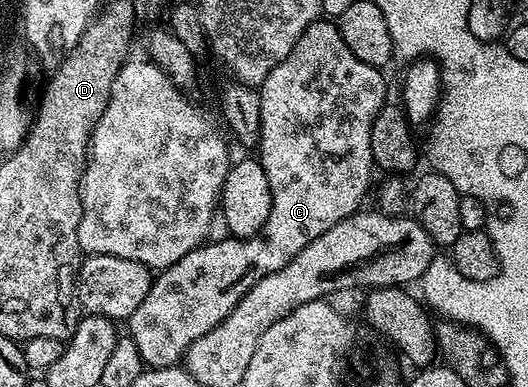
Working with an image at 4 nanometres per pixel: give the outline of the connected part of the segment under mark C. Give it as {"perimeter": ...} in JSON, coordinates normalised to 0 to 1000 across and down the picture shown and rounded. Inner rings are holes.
{"perimeter":[[[617,47],[595,52],[578,78],[578,88],[570,88],[570,98],[563,98],[563,119],[555,119],[547,150],[540,150],[540,160],[532,160],[525,171],[517,171],[517,181],[509,181],[509,191],[487,227],[492,248],[492,351],[487,375],[487,411],[491,426],[502,439],[502,460],[509,460],[509,491],[513,494],[509,563],[502,574],[502,584],[494,584],[494,594],[477,610],[379,630],[375,641],[350,656],[350,667],[328,677],[328,687],[307,695],[288,721],[282,760],[275,760],[275,780],[267,780],[267,791],[259,791],[259,801],[252,801],[252,811],[244,822],[248,881],[259,894],[271,938],[280,953],[333,948],[348,928],[354,899],[366,894],[366,884],[373,884],[373,873],[396,863],[396,853],[403,853],[403,842],[411,842],[420,827],[434,822],[434,811],[441,811],[449,780],[456,780],[456,770],[464,770],[464,760],[472,760],[472,749],[479,739],[487,739],[487,729],[494,729],[509,708],[532,698],[532,687],[547,687],[547,677],[555,677],[555,667],[563,667],[563,656],[570,656],[570,646],[578,646],[578,636],[585,636],[585,625],[593,625],[597,615],[616,605],[616,594],[638,584],[638,574],[670,558],[674,548],[682,545],[686,527],[680,525],[695,506],[695,483],[703,475],[703,444],[706,447],[710,421],[699,377],[699,336],[706,336],[706,305],[714,305],[722,274],[735,256],[733,217],[725,209],[725,194],[727,189],[720,178],[684,160],[684,150],[676,150],[676,140],[669,140],[669,129],[661,129],[661,119],[653,119],[653,98],[646,98],[640,59],[627,54],[625,62]]]}

